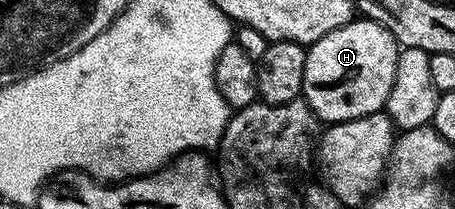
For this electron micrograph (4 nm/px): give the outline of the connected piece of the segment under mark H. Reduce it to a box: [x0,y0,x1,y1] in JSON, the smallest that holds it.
[302,19,401,123]

